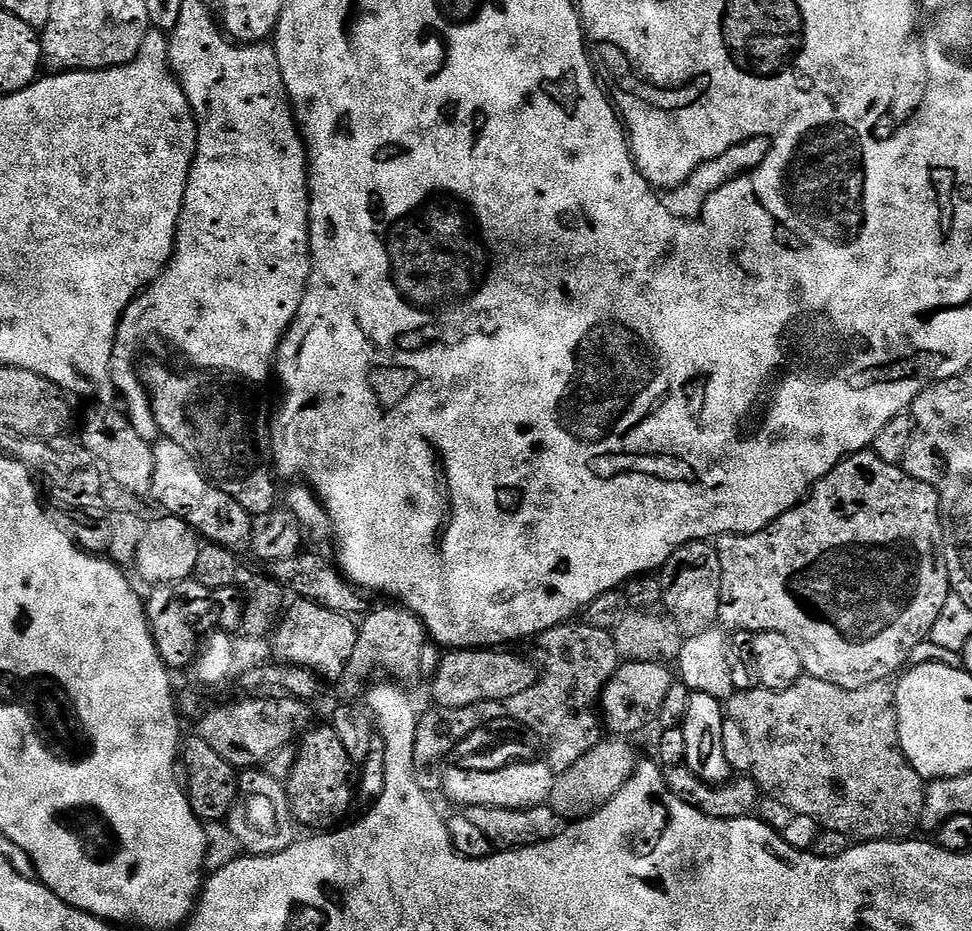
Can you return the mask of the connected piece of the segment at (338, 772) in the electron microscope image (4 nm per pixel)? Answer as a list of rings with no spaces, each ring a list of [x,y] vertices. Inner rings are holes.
[[[312,726],[299,737],[296,765],[286,781],[288,800],[292,804],[292,818],[308,830],[324,830],[335,825],[348,812],[354,792],[354,765],[350,754],[342,747],[338,734],[330,726]]]

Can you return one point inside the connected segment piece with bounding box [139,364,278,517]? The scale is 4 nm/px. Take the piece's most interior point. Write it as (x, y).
(211, 414)

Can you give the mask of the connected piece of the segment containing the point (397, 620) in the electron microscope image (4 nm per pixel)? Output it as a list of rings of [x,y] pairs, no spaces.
[[[403,606],[391,607],[373,607],[359,621],[357,645],[354,646],[354,652],[350,655],[350,660],[345,666],[344,679],[342,681],[344,692],[348,695],[345,697],[359,697],[356,695],[359,694],[360,687],[362,687],[362,692],[365,685],[373,679],[371,676],[375,672],[389,672],[392,675],[389,677],[396,682],[408,682],[404,680],[417,679],[420,676],[419,667],[421,665],[422,645],[430,641],[430,637],[424,631],[424,623],[409,608]]]

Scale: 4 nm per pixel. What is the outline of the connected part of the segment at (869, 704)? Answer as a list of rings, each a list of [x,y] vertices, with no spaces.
[[[805,674],[781,692],[762,687],[751,692],[733,692],[726,702],[726,716],[746,730],[754,757],[750,775],[767,799],[769,796],[777,800],[782,807],[789,808],[789,813],[809,815],[821,829],[838,830],[852,842],[902,840],[920,828],[926,780],[913,770],[898,745],[895,692],[888,682],[846,690]]]

